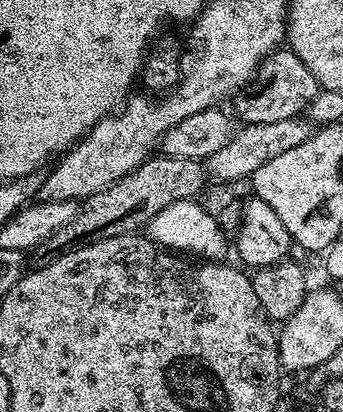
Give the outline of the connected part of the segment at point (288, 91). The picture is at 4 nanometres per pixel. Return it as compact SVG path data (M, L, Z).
M276 49L263 60L251 82L234 96L233 115L244 124L294 119L306 112L307 106L320 90L317 77L313 77L313 73L305 69L305 61L301 61L301 57L294 55L290 49Z

